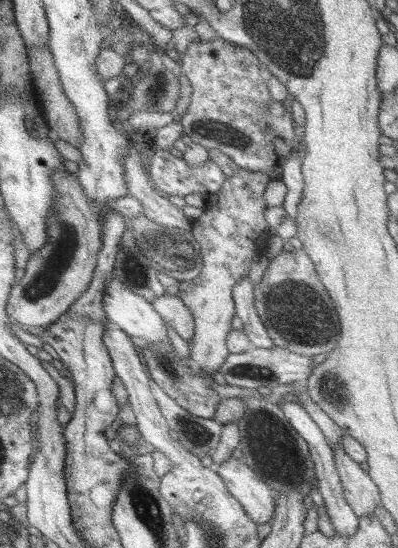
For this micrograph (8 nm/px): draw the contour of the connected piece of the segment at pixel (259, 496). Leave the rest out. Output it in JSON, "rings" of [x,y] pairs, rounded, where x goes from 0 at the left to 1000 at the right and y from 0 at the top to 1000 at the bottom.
{"rings":[[[565,838],[540,852],[570,898],[611,925],[643,956],[671,954],[683,943],[688,898],[606,838]]]}

